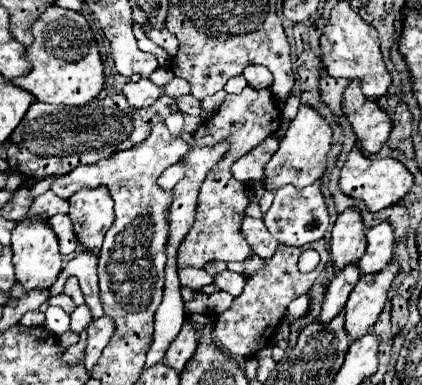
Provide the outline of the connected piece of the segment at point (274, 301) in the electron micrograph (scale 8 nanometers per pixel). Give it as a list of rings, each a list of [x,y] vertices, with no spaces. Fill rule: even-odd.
[[[318,240],[318,242],[310,242],[306,246],[300,246],[300,248],[292,248],[292,246],[278,246],[276,254],[266,260],[266,266],[264,270],[248,276],[246,280],[246,286],[244,286],[244,292],[234,298],[232,306],[220,314],[216,318],[218,322],[218,332],[216,332],[216,338],[220,340],[220,344],[232,354],[232,356],[240,356],[240,358],[252,358],[258,354],[258,350],[268,342],[268,336],[270,332],[274,332],[274,328],[282,322],[284,314],[286,314],[286,308],[288,304],[302,296],[302,294],[308,294],[314,280],[318,278],[318,274],[322,272],[322,268],[326,266],[326,260],[328,260],[328,252],[326,252],[326,244],[324,240]],[[304,248],[314,248],[320,252],[320,264],[314,272],[310,274],[300,274],[298,272],[298,266],[296,266],[296,260],[300,256],[300,252]]]

